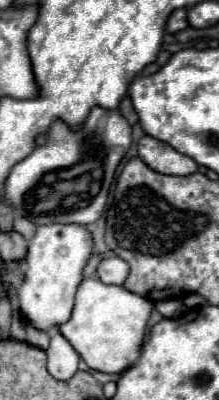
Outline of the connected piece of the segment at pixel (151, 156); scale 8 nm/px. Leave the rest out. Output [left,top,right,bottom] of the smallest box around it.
[138,135,198,175]

